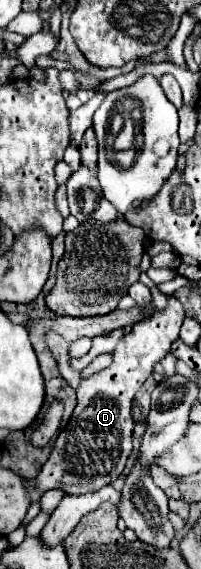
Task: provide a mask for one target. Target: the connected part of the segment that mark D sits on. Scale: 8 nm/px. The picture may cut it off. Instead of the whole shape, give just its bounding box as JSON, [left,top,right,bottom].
[35,296,183,494]

